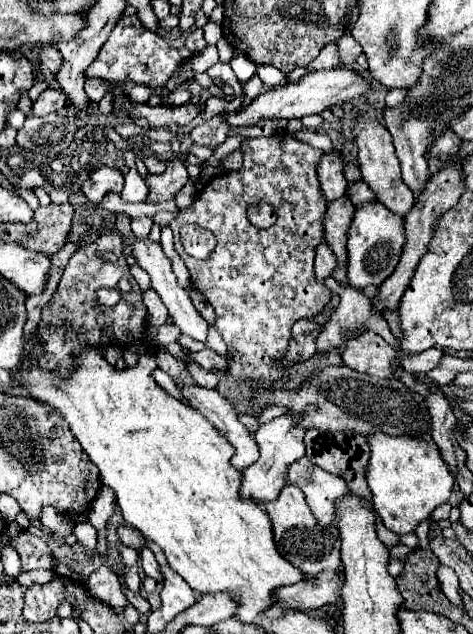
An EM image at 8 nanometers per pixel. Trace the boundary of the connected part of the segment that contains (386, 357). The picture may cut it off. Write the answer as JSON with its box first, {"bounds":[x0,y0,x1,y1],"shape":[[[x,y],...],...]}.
{"bounds":[341,332,399,378],"shape":[[[363,332],[361,336],[345,344],[341,358],[345,366],[351,366],[357,372],[395,378],[395,374],[391,372],[391,364],[399,362],[399,350],[389,346],[381,336]]]}

